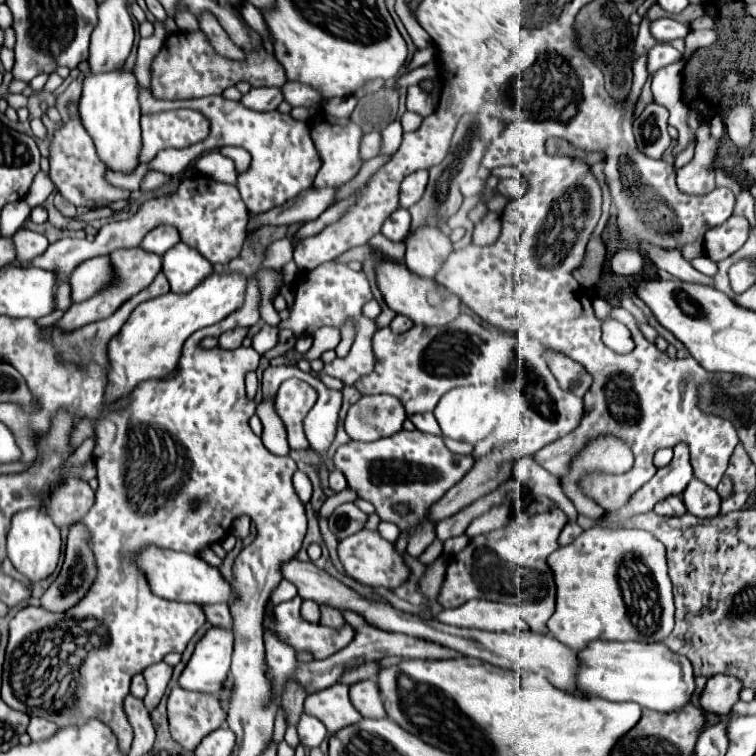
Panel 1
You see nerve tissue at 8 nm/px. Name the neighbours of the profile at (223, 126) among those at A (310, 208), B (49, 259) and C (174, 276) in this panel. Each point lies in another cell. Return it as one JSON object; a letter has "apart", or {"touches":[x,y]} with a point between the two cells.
{"A":{"touches":[284,202]},"B":{"touches":[242,200]},"C":"apart"}

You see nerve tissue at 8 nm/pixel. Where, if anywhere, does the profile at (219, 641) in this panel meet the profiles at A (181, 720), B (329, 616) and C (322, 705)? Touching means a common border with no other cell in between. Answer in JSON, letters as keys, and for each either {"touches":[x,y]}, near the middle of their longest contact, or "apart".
{"A":{"touches":[196,691]},"B":"apart","C":"apart"}

